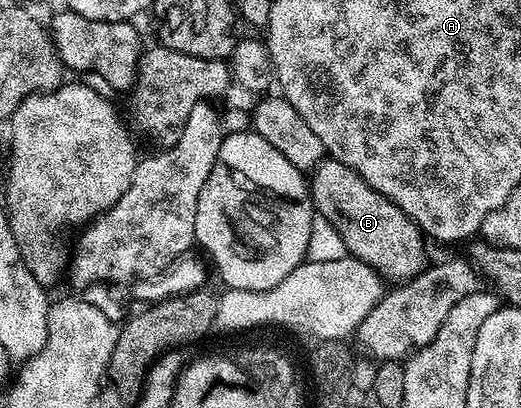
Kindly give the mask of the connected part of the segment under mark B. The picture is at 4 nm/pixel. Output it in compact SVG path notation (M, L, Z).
M327 156L323 161L310 171L309 189L311 191L311 205L315 214L325 216L341 232L345 240L345 248L350 257L361 260L367 266L375 269L380 278L391 284L407 282L415 278L428 265L427 250L423 247L425 235L403 211L398 210L385 196L381 196L357 172L353 172L345 164L341 164L336 158Z

